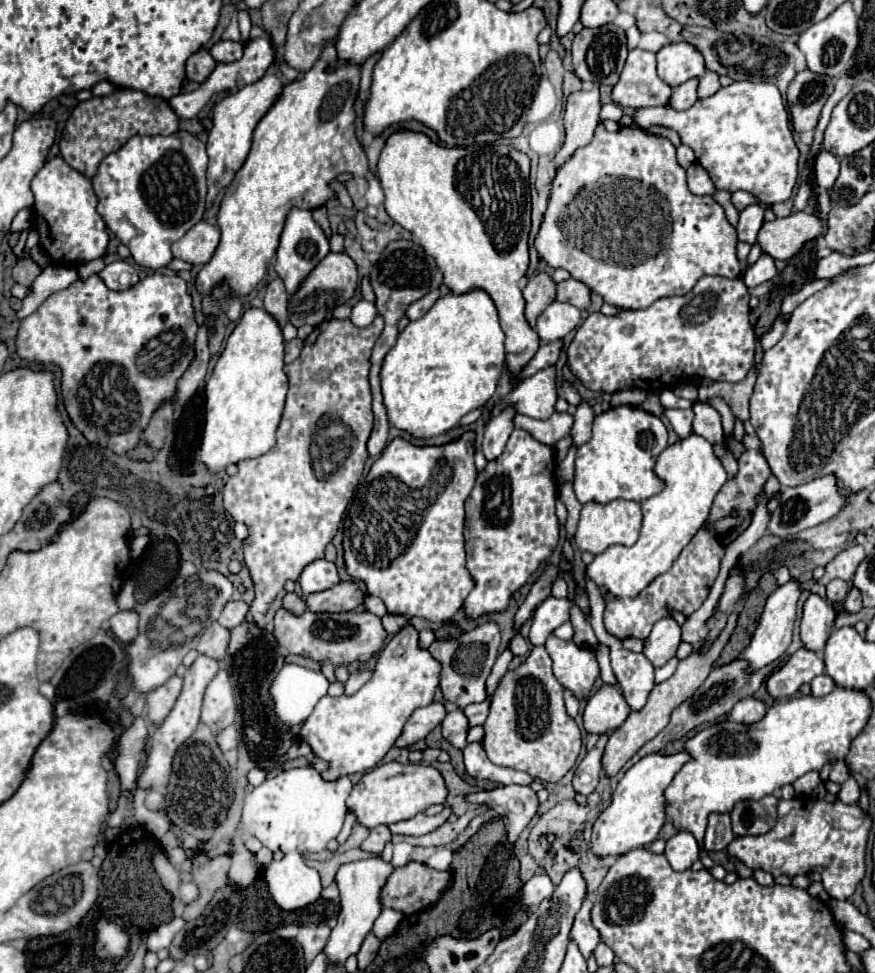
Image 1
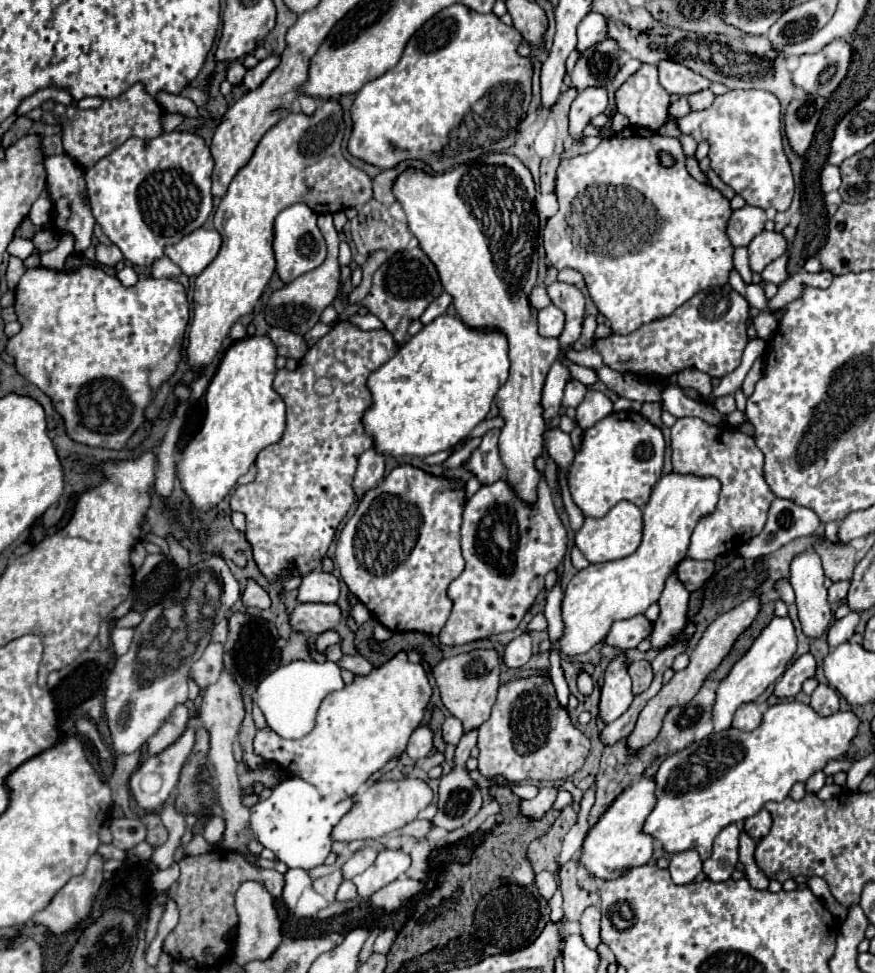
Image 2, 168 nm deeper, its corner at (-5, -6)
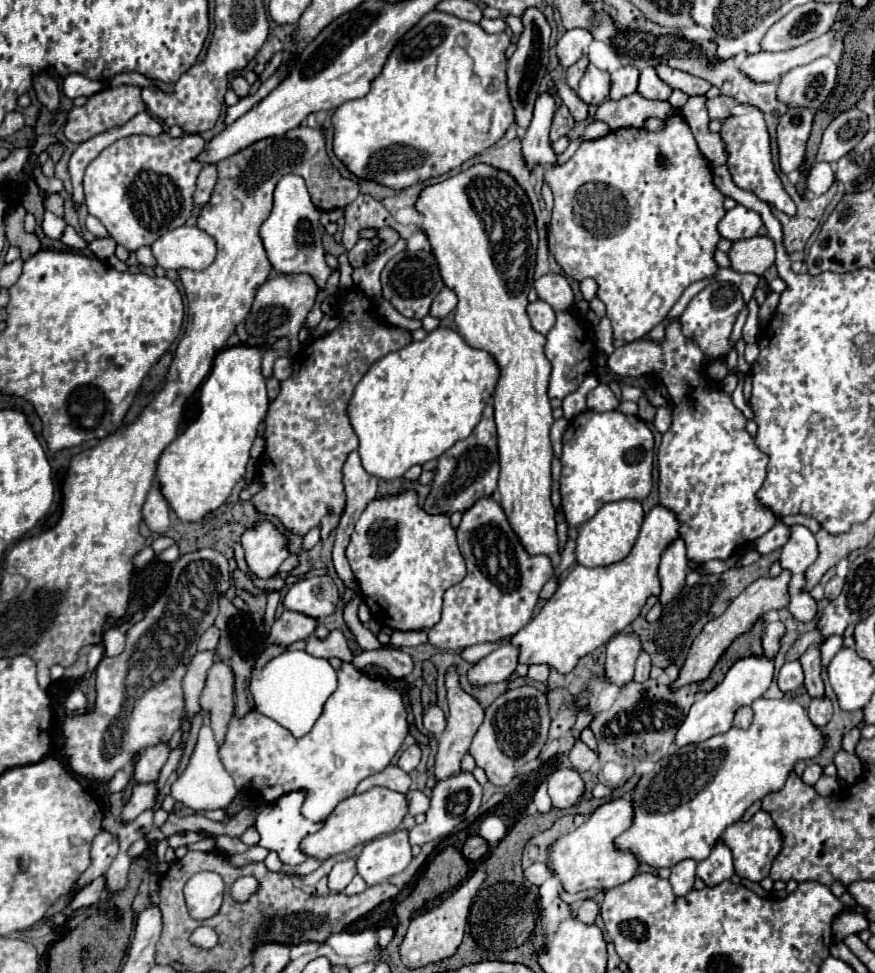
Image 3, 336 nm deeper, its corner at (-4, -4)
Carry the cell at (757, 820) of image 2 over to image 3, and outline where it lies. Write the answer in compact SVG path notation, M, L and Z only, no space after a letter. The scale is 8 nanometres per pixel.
M760 809L752 819L748 821L736 821L734 825L730 825L720 841L732 851L732 857L734 857L734 869L740 877L748 879L748 881L762 881L768 873L770 873L770 867L772 867L772 861L774 857L780 853L782 849L782 835L778 833L778 827L774 825L772 817Z

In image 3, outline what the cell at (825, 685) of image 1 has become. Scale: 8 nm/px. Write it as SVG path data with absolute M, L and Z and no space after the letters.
M820 697L820 699L812 699L810 707L808 707L808 717L816 727L824 727L830 717L832 717L832 703L828 697Z

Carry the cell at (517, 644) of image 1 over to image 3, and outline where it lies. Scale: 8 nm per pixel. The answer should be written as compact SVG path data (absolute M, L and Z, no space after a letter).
M504 643L468 669L468 683L474 687L484 687L488 683L504 681L514 673L516 665L518 665L518 647Z

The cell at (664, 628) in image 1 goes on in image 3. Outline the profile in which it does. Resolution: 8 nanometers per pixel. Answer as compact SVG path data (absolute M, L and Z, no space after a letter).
M676 537L662 553L660 559L660 585L662 585L662 595L660 603L666 605L670 603L684 587L684 579L688 573L688 557L686 557L686 547L680 537Z

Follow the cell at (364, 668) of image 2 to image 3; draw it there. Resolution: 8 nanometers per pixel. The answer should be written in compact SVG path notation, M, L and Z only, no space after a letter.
M332 629L328 633L328 637L324 637L324 639L310 635L306 639L306 653L314 655L314 657L324 657L324 659L338 657L340 661L352 661L352 653L346 645L346 639L344 639L342 631L338 631L338 629Z

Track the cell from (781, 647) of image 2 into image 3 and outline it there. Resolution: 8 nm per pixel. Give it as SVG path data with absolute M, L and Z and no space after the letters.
M744 657L740 661L736 661L730 671L726 673L724 681L720 685L716 685L712 691L700 695L694 705L690 707L688 715L684 717L682 725L678 727L678 733L674 737L674 743L684 747L688 743L702 743L718 733L726 733L732 727L732 717L740 707L752 705L754 699L758 699L760 695L764 695L764 691L770 687L772 683L772 675L774 675L774 661L762 657Z

